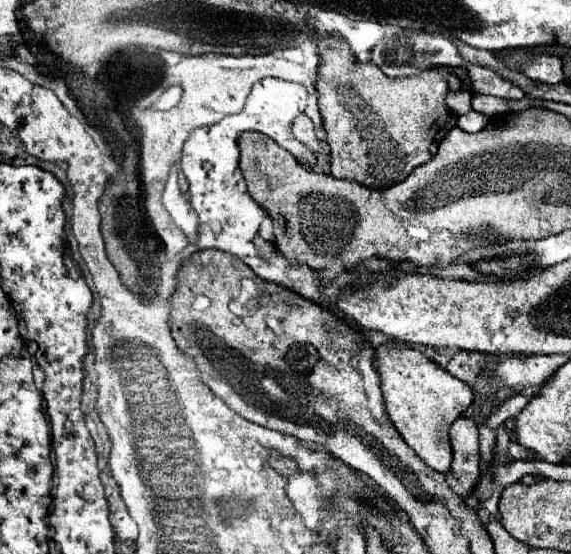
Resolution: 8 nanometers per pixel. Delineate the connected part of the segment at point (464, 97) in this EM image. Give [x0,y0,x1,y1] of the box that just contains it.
[447,90,471,114]

